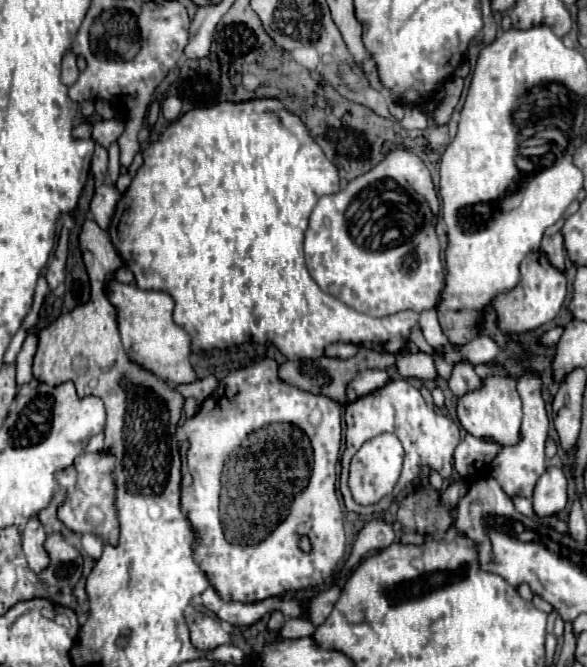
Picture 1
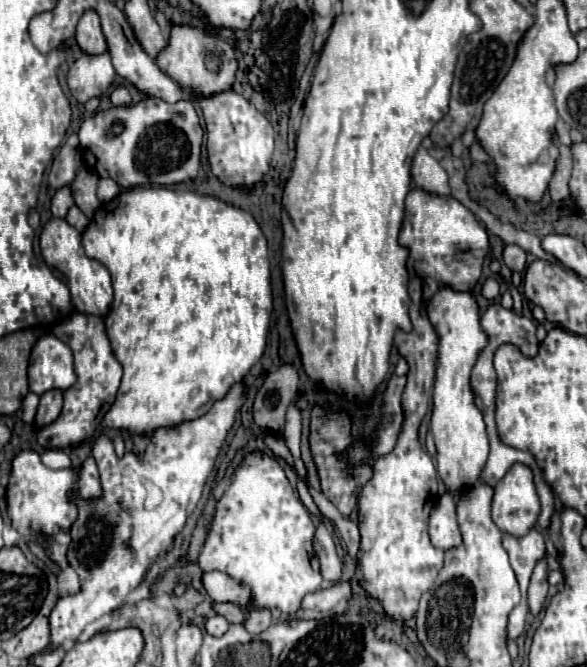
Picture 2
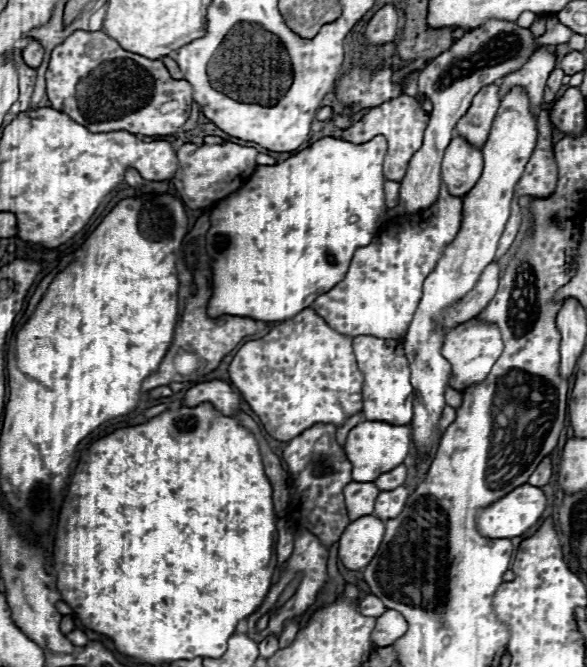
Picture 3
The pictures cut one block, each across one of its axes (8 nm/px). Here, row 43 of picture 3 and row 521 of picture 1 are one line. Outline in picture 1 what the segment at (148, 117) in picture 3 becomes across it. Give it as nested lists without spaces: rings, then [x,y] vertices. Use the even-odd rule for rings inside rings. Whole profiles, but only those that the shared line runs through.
[[[88,452],[76,458],[74,468],[78,472],[78,480],[74,490],[68,492],[66,504],[58,510],[58,518],[78,534],[92,532],[96,536],[104,536],[110,544],[116,544],[118,520],[116,520],[116,508],[114,508],[114,482],[112,482],[114,456],[106,452],[96,452],[96,454]]]

